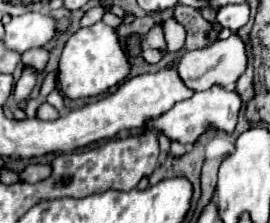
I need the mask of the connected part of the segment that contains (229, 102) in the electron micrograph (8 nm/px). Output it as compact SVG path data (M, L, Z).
M212 86L204 92L196 92L192 98L184 102L178 102L172 110L162 114L160 118L150 120L146 126L164 132L170 140L178 140L180 144L194 144L204 132L210 130L222 130L226 134L232 134L238 122L240 108L242 108L242 98L236 90L224 90L222 86Z

